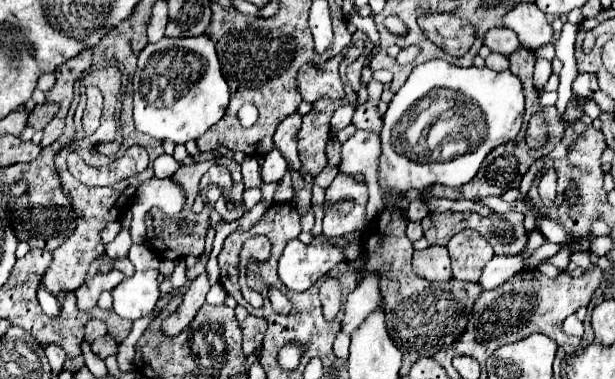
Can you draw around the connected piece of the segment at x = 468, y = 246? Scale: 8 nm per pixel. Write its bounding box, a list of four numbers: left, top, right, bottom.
[446,229,494,283]

